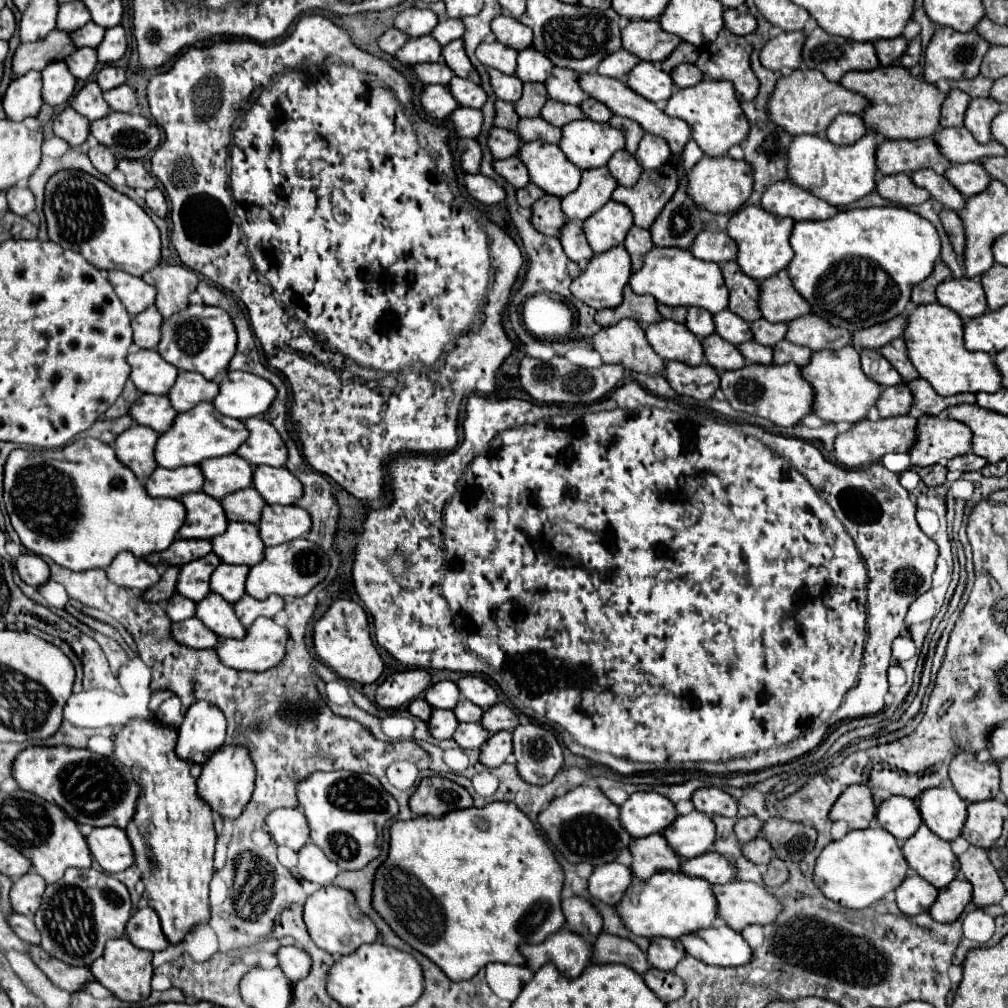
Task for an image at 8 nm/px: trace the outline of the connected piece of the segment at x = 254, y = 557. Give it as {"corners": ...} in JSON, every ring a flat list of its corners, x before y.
{"corners":[[229,522,227,532,215,536,213,552,225,564,245,564,253,566,263,560,265,544,261,536,257,536,257,526,249,522]]}

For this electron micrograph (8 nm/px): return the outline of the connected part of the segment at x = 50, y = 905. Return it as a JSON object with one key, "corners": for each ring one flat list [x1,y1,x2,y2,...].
{"corners":[[69,868,61,880,45,888,35,926,41,932,41,948,53,958,87,968,103,954,107,940,121,938,131,918,131,898,119,880,93,868]]}

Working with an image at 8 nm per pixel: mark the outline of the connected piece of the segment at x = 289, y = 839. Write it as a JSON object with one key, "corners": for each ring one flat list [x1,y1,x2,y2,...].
{"corners":[[277,808,269,812,265,824,279,846,289,846,295,852,309,840,309,826,299,808]]}

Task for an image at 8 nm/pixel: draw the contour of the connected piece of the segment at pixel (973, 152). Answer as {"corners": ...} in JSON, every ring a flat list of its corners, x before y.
{"corners":[[965,126,961,128,943,128,937,136,935,142,941,148,941,154,949,158,955,164,965,164,965,162,979,162,985,156,1005,156,1005,148,997,144,997,140,989,140,987,144,979,144,971,132,967,132]]}

